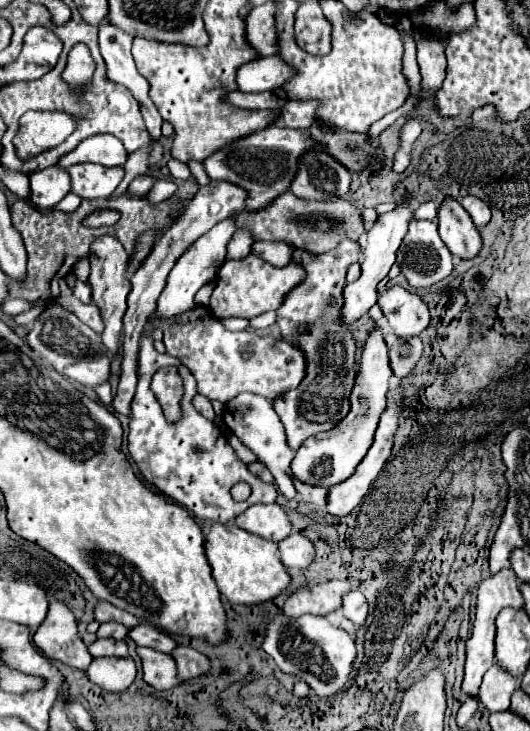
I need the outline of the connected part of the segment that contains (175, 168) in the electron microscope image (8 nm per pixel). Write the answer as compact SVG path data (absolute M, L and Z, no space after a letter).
M172 157L168 161L167 166L169 167L171 175L173 175L175 179L186 180L191 176L188 166L177 160L173 160Z

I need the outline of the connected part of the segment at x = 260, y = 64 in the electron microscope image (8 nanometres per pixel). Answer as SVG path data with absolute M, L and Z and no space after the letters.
M261 57L237 71L237 83L241 92L259 93L280 88L289 81L289 75L293 75L293 67L281 57Z

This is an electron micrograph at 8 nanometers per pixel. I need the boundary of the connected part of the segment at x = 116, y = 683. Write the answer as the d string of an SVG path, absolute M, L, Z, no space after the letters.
M99 657L93 659L87 677L105 691L125 691L137 675L135 661L131 657Z

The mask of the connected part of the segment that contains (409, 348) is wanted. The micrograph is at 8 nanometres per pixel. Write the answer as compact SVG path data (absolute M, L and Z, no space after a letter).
M387 333L385 343L389 349L389 365L397 377L405 377L409 369L415 369L423 355L423 343L419 337L401 339L393 333Z

